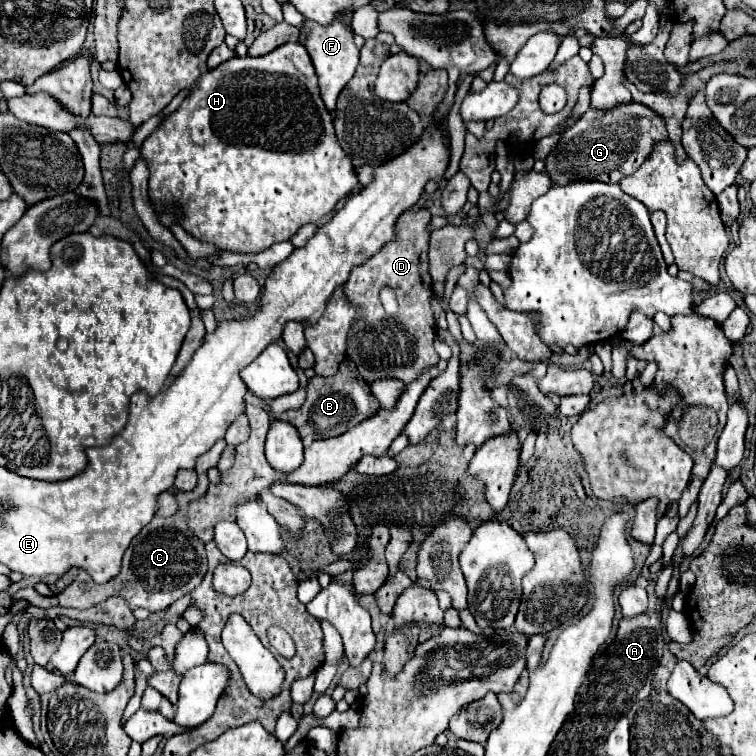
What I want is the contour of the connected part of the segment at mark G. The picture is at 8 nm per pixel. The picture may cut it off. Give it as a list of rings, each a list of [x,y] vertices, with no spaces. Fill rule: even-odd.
[[[631,102],[613,110],[587,110],[575,124],[571,124],[559,138],[559,144],[549,152],[549,156],[545,158],[545,172],[549,174],[549,178],[553,180],[553,184],[557,186],[565,186],[571,182],[591,182],[591,180],[599,180],[599,182],[607,182],[607,184],[617,184],[623,176],[633,174],[643,160],[647,158],[647,154],[653,148],[653,142],[667,138],[667,130],[665,130],[665,122],[647,106]]]

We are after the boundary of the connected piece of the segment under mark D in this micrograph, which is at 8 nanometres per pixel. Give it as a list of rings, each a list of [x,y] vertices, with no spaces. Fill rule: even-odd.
[[[421,208],[417,212],[405,212],[399,216],[395,224],[395,240],[387,242],[377,254],[365,260],[361,266],[355,266],[345,282],[345,294],[353,304],[363,308],[363,320],[355,322],[349,330],[347,340],[347,358],[351,358],[357,366],[359,376],[365,382],[373,382],[377,378],[399,378],[401,382],[411,382],[423,366],[431,366],[439,362],[437,352],[433,350],[433,338],[437,332],[433,310],[429,306],[431,276],[427,270],[427,246],[429,234],[427,224],[431,220],[429,210]],[[389,284],[397,292],[399,300],[399,316],[391,318],[383,312],[379,290]]]

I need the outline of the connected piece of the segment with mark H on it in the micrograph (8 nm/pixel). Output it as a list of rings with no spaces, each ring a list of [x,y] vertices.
[[[287,42],[279,48],[275,48],[275,52],[269,52],[259,58],[233,56],[231,60],[227,60],[227,62],[219,64],[217,68],[209,70],[207,74],[203,74],[197,82],[197,88],[183,100],[183,104],[171,116],[167,116],[163,120],[163,124],[151,136],[147,136],[147,140],[141,146],[141,156],[145,156],[149,170],[151,170],[149,196],[161,204],[171,202],[171,200],[183,204],[185,218],[181,220],[181,226],[189,234],[193,234],[195,238],[199,238],[203,242],[215,244],[219,250],[229,250],[229,252],[239,252],[239,254],[257,254],[257,252],[267,250],[275,242],[291,240],[303,224],[317,222],[319,218],[329,214],[337,206],[337,202],[347,198],[359,184],[351,158],[343,152],[343,148],[337,140],[337,134],[333,128],[333,116],[331,116],[331,112],[327,112],[327,108],[319,96],[317,74],[311,64],[311,58],[309,58],[305,46],[299,42],[295,42],[295,44]]]

